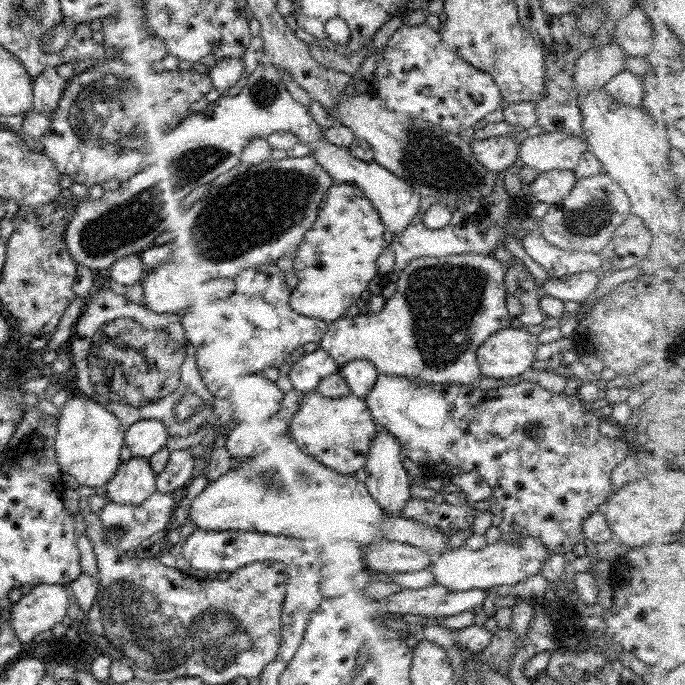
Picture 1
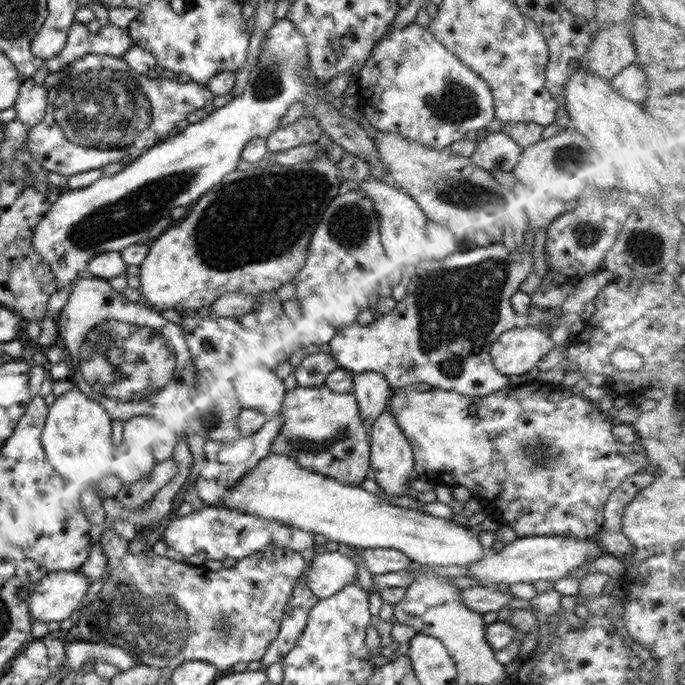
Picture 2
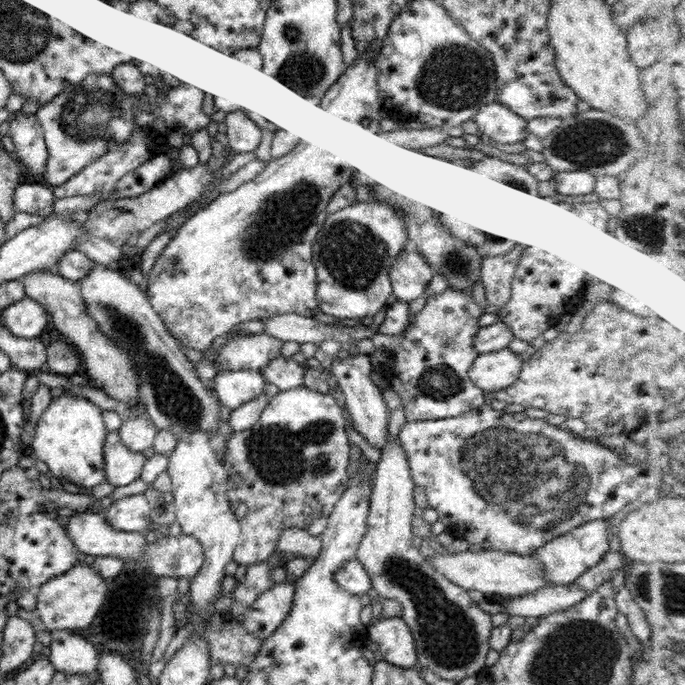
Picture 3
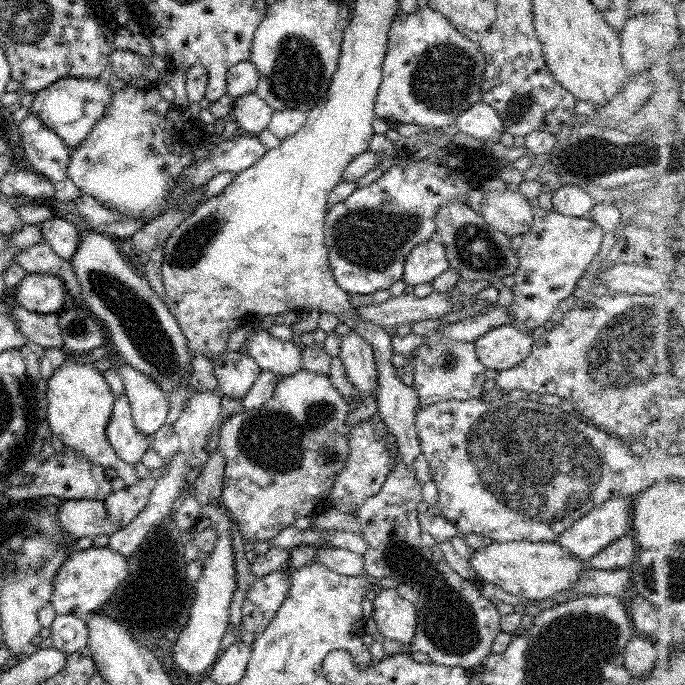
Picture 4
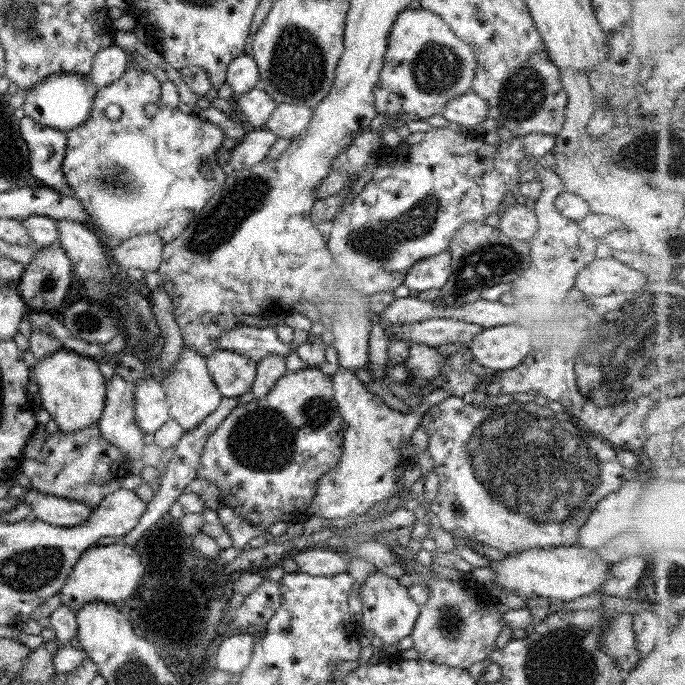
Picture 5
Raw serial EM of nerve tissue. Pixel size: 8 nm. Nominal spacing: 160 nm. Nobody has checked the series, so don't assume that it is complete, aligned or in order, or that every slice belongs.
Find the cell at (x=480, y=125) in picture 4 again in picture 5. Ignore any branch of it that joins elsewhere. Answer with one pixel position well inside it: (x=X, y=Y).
(x=468, y=110)

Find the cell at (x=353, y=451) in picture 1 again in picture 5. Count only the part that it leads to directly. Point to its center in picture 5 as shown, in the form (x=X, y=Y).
(x=265, y=457)

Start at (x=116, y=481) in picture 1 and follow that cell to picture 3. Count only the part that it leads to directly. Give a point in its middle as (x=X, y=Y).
(x=122, y=467)

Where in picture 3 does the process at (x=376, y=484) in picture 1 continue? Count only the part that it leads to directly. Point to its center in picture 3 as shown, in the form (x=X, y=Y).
(x=363, y=400)

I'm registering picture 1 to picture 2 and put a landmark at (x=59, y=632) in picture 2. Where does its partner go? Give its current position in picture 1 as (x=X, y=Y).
(x=55, y=641)

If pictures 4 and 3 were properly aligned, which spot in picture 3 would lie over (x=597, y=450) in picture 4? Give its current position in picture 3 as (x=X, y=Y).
(x=588, y=466)

